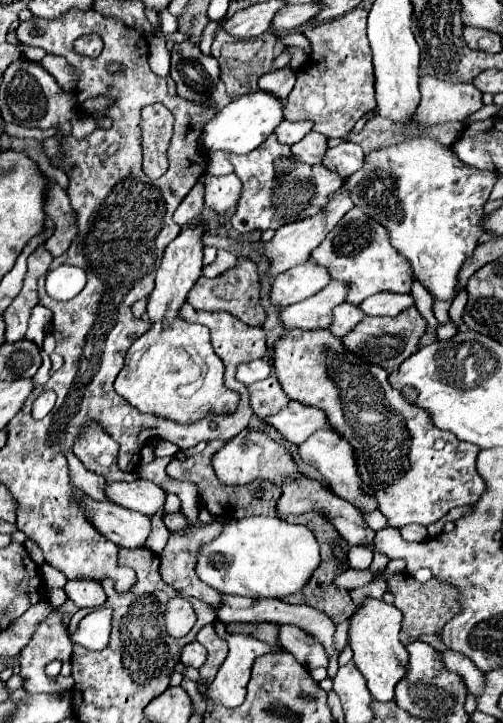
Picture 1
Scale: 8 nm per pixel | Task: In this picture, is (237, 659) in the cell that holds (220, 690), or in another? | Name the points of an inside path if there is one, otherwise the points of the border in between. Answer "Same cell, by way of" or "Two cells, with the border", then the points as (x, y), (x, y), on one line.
Same cell, by way of (232, 676)

